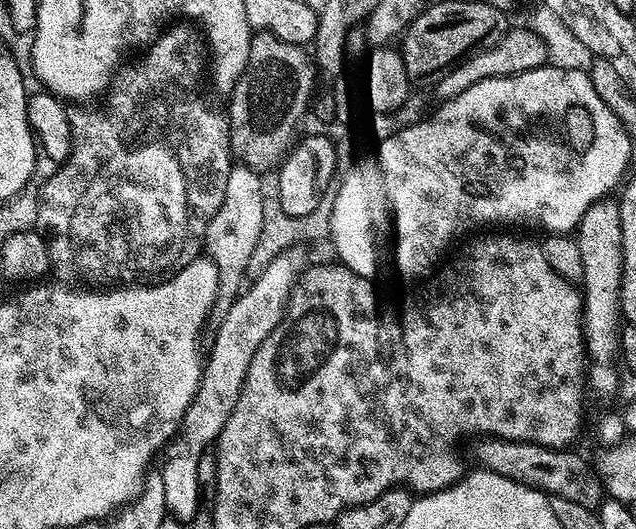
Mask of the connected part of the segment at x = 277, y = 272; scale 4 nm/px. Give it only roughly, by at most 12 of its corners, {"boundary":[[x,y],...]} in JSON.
{"boundary":[[276,256],[216,328],[182,437],[204,450],[226,426],[250,362],[290,303]]}

